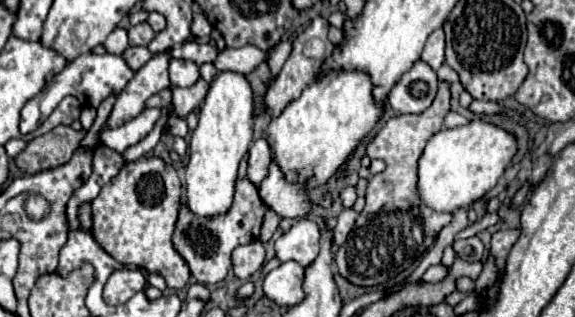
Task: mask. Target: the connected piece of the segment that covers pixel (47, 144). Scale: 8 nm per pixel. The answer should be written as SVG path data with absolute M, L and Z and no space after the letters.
M58 125L50 133L34 137L26 149L16 157L18 167L24 173L40 173L46 169L56 169L70 161L74 149L82 141L82 131L74 131L72 127Z

